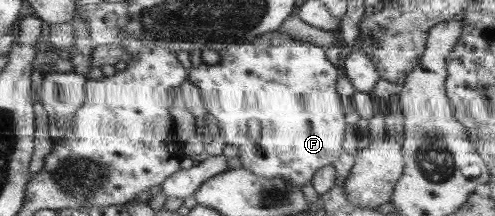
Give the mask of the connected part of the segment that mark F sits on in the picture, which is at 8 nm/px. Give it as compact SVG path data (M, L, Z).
M276 30L275 32L263 33L254 40L254 43L230 47L224 46L224 48L219 51L219 55L221 58L215 65L208 65L208 63L202 62L198 67L191 67L189 69L189 81L199 88L203 105L208 114L211 114L218 120L221 136L226 140L226 143L237 147L239 150L239 156L244 168L254 172L258 177L290 180L290 183L298 185L298 188L301 188L304 187L304 185L308 185L308 183L312 183L314 177L323 167L332 166L341 158L341 155L344 153L342 143L344 143L346 127L348 127L348 125L346 125L347 119L344 111L347 104L344 103L340 93L338 93L338 81L341 75L340 69L336 69L337 66L332 65L332 63L328 61L324 48L298 41L282 30Z

